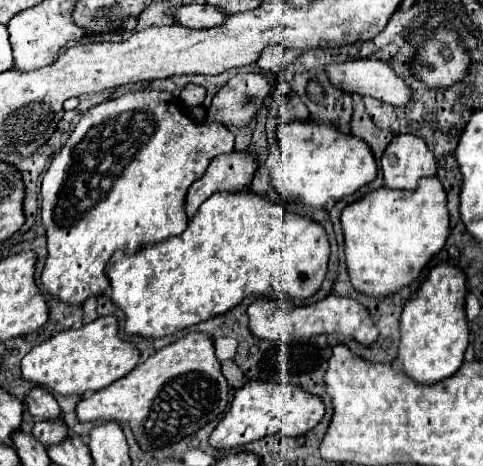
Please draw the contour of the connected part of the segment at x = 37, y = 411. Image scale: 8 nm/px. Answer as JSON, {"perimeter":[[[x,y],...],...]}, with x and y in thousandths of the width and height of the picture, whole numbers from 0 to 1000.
{"perimeter":[[[83,833],[58,837],[58,845],[50,850],[50,863],[58,884],[75,901],[116,901],[124,893],[124,871],[116,854],[95,837],[83,837]]]}

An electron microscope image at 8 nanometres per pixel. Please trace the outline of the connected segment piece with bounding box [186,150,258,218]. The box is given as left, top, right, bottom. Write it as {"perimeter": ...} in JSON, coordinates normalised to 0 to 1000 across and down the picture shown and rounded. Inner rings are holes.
{"perimeter":[[[484,322],[480,330],[455,330],[447,335],[431,369],[414,386],[406,386],[385,425],[385,459],[398,468],[414,438],[431,429],[443,412],[497,412],[509,408],[526,382],[526,369],[534,361],[534,339],[526,326],[509,322]]]}

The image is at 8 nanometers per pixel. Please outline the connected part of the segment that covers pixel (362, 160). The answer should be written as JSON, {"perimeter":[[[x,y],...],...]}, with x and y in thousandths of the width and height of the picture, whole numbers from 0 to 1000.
{"perimeter":[[[584,258],[576,270],[576,313],[580,313],[580,343],[559,361],[559,378],[563,378],[563,399],[600,429],[621,429],[634,442],[650,442],[650,446],[675,446],[692,433],[700,433],[712,421],[733,416],[741,403],[766,395],[778,373],[783,373],[783,356],[778,356],[778,339],[770,330],[770,318],[741,292],[733,288],[712,288],[700,279],[696,266],[675,262],[650,262],[650,258]]]}

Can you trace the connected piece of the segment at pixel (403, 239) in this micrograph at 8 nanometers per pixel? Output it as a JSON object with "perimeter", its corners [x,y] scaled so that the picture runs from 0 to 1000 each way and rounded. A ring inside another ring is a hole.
{"perimeter":[[[870,382],[861,408],[778,403],[708,451],[712,545],[729,614],[762,635],[787,639],[849,609],[890,554],[915,536],[928,502],[923,416],[911,386]]]}

